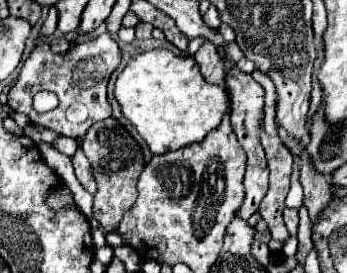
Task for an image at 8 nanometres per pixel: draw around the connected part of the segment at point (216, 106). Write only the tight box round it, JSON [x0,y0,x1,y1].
[116,49,230,155]

